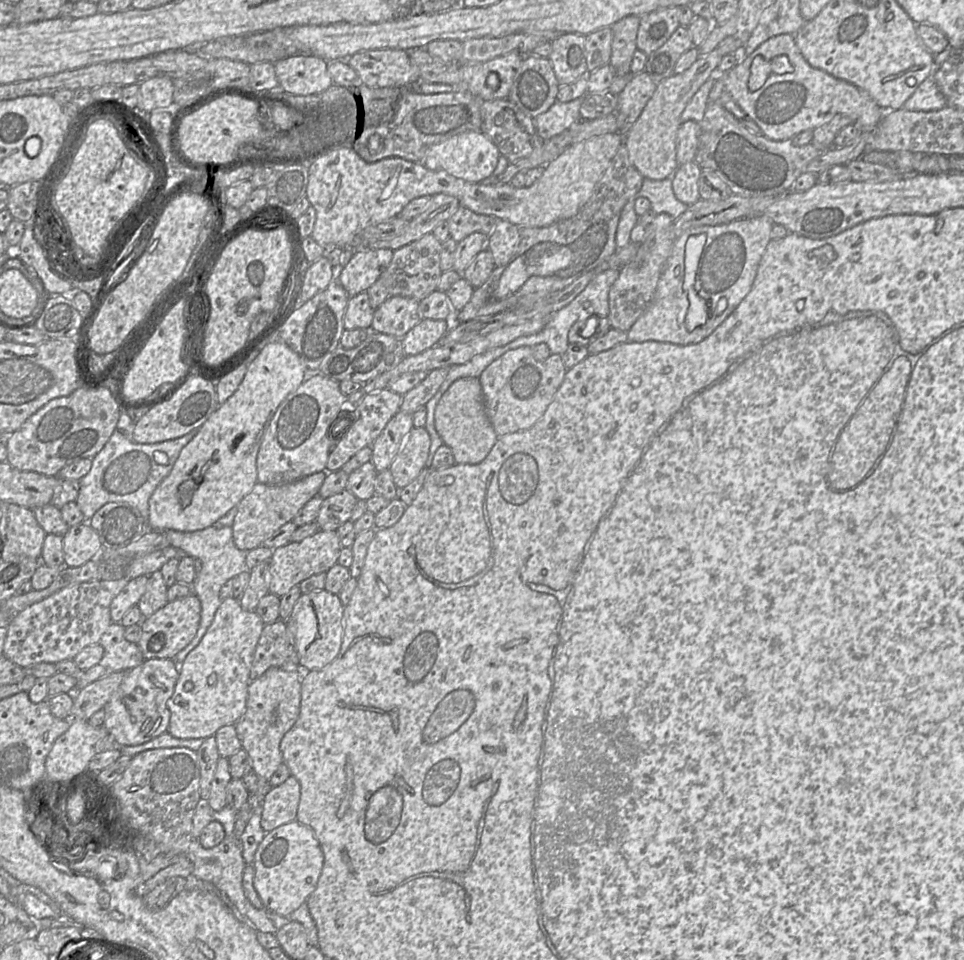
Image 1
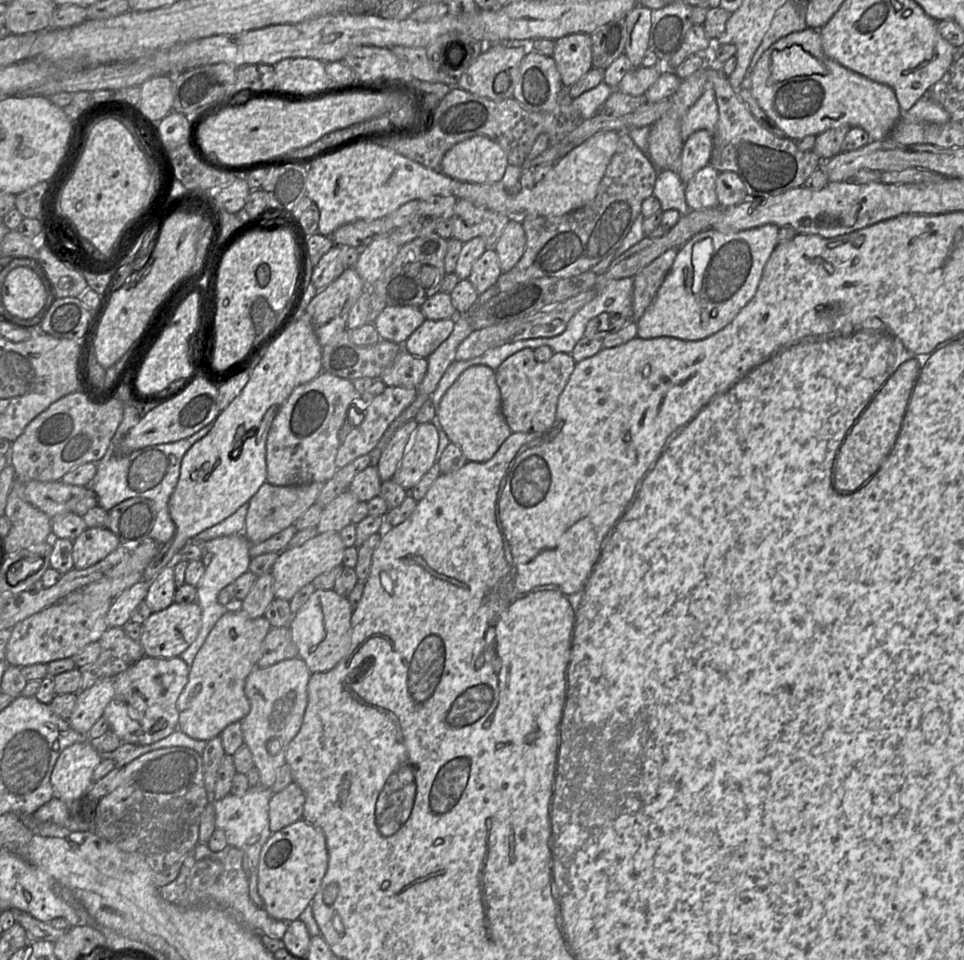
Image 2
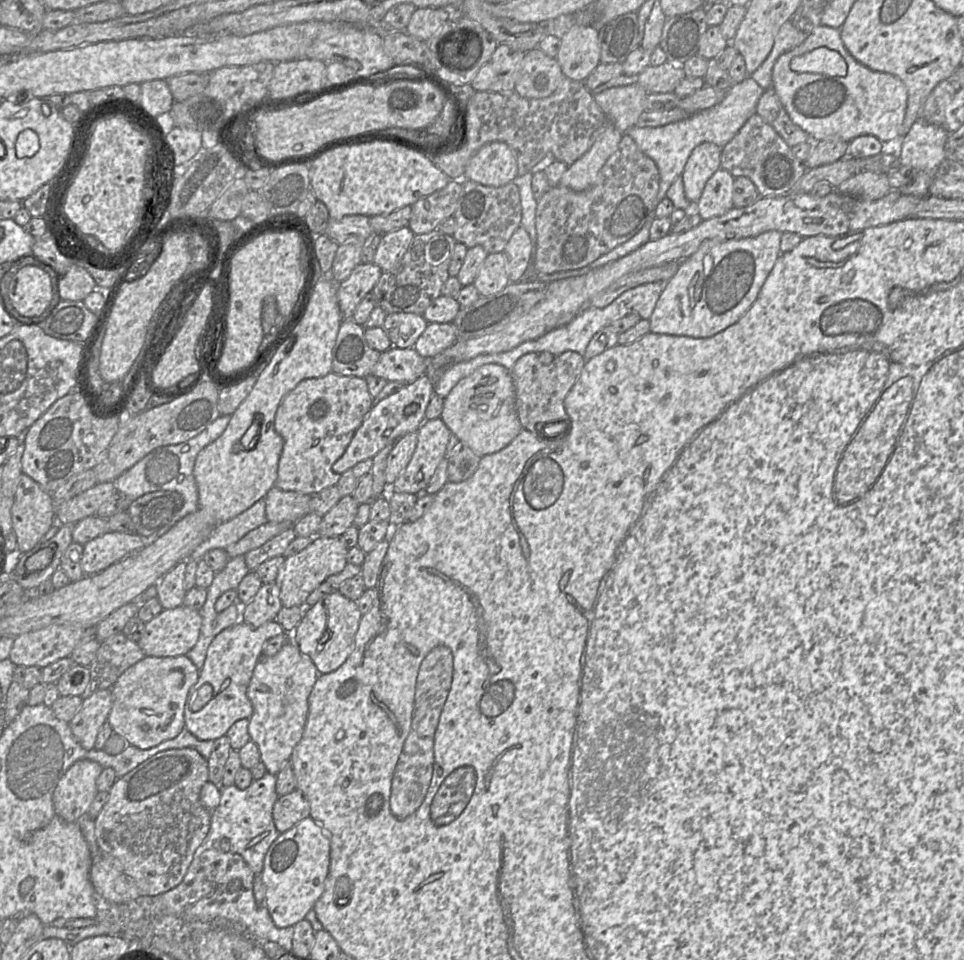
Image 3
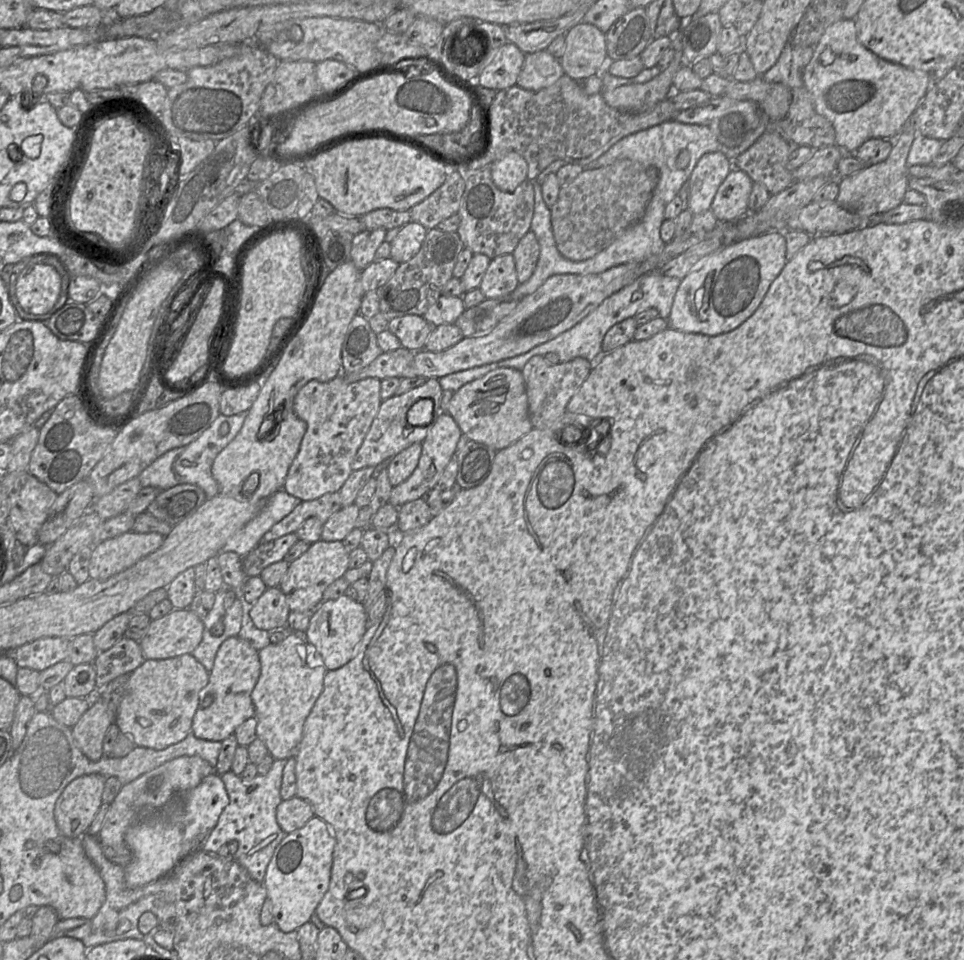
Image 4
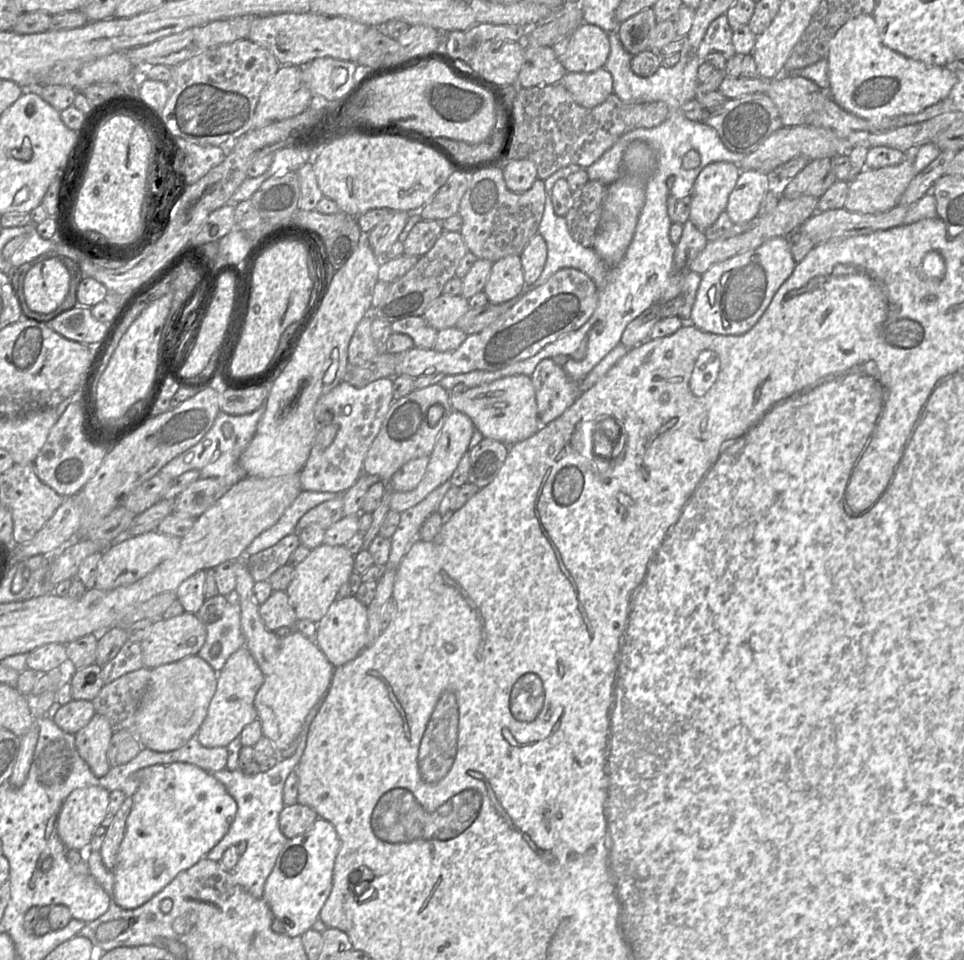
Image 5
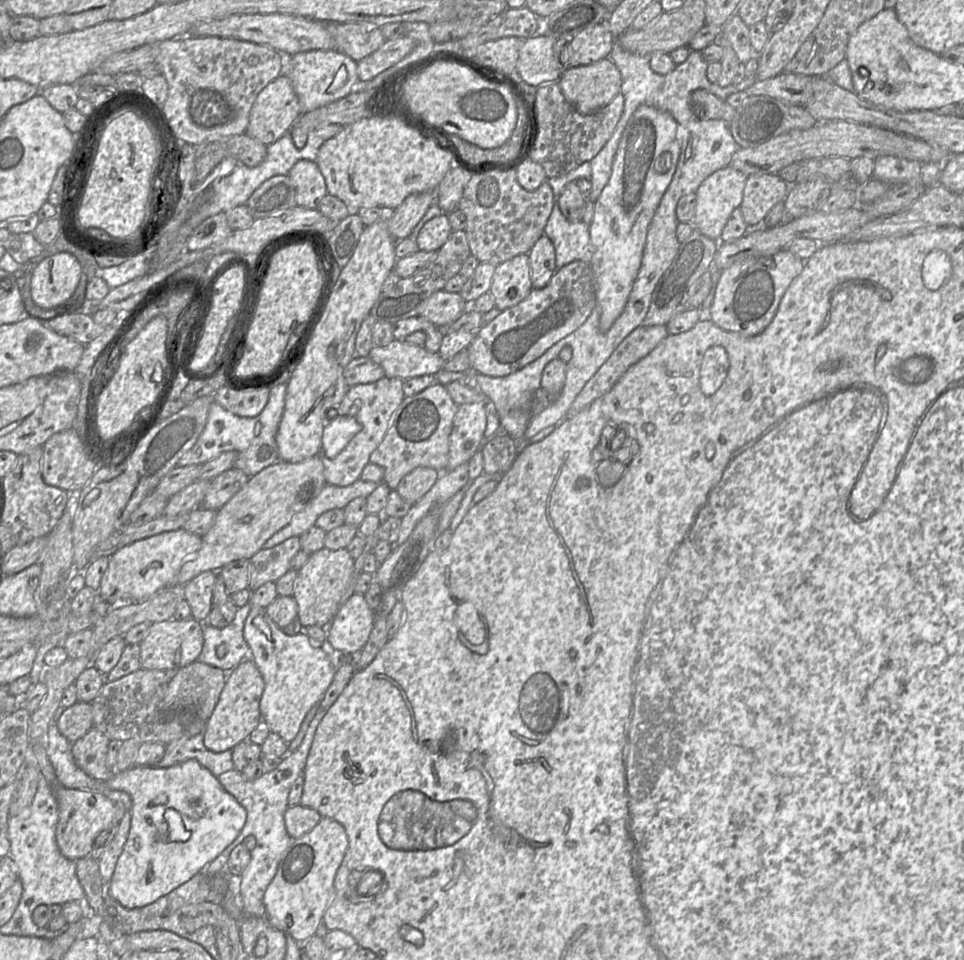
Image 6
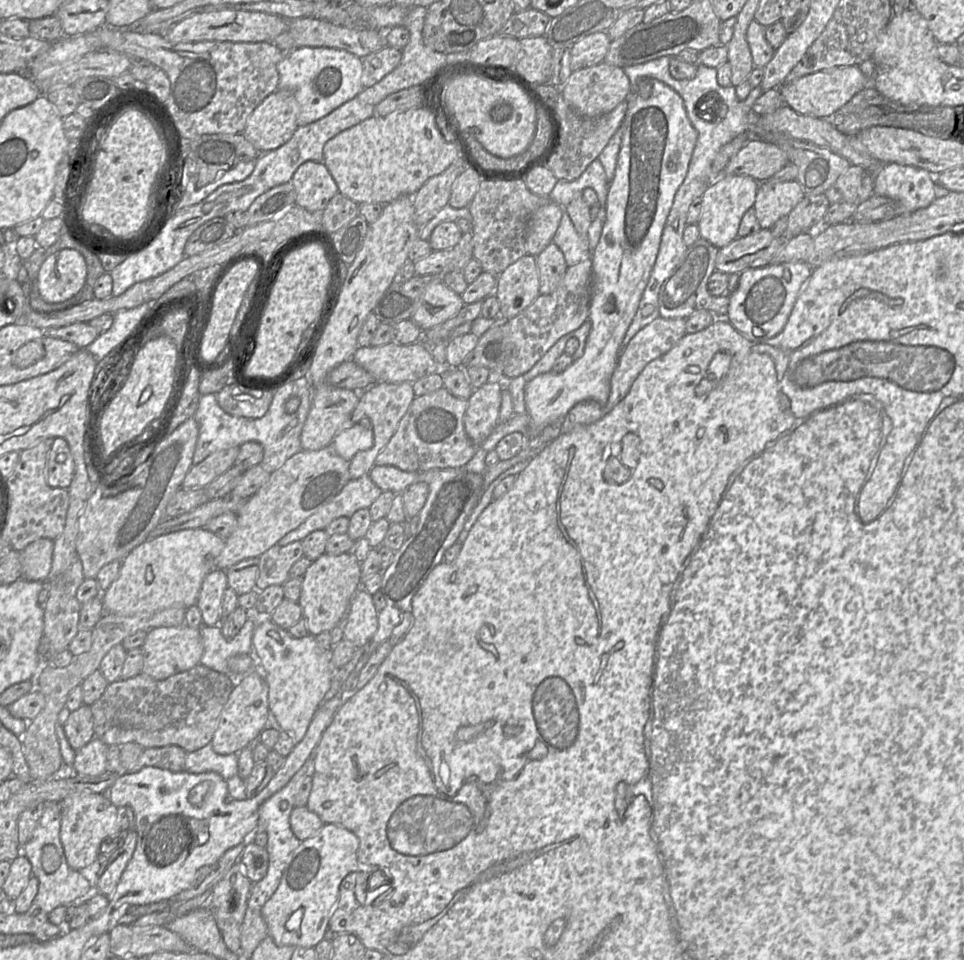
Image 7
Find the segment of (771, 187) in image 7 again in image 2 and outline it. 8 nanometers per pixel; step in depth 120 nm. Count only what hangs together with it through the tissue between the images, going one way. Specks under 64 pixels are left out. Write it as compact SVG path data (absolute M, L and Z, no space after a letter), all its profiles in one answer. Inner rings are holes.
M711 165L700 169L685 184L685 198L691 210L703 210L719 206L716 180L719 172Z

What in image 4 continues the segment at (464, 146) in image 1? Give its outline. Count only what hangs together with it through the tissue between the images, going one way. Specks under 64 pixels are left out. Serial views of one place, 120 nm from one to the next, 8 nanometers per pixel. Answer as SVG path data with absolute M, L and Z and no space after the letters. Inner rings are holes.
M509 152L490 165L491 177L501 191L512 192L527 179L526 160L516 152Z

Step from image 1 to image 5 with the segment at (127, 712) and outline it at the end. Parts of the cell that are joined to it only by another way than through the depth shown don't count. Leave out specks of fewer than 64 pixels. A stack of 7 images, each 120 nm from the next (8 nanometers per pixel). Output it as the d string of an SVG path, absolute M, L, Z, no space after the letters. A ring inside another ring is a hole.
M197 654L153 668L135 716L134 734L143 748L169 752L197 734L215 694L217 679L218 673Z

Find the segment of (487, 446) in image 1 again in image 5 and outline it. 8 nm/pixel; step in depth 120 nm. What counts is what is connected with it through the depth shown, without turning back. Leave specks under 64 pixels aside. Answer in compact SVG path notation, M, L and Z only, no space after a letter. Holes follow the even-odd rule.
M512 375L485 385L468 388L461 394L452 394L449 399L453 410L466 414L484 438L513 445L534 435L540 428L535 389L531 378Z

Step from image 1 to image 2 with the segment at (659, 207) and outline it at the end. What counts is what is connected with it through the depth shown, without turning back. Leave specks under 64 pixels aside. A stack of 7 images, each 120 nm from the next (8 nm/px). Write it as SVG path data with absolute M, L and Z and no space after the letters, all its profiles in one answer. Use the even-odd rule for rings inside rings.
M677 169L658 172L653 196L660 201L661 211L676 209L682 216L691 211L685 198L685 183Z

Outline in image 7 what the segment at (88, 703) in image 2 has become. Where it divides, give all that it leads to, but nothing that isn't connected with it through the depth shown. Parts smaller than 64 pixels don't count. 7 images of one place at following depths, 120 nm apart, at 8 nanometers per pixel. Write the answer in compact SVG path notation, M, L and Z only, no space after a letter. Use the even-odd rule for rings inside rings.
M94 737L76 751L71 770L75 774L100 776L107 772L108 745Z

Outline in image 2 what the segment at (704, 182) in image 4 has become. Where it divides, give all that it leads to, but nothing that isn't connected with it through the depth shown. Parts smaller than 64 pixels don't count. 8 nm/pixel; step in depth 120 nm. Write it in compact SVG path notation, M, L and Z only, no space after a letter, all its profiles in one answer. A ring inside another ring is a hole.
M698 130L684 142L678 172L683 183L687 183L700 169L709 164L713 147L712 134Z

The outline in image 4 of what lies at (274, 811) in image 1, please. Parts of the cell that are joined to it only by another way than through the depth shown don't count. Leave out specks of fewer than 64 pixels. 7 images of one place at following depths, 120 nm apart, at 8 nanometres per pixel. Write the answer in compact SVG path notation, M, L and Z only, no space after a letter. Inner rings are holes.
M298 796L282 800L276 808L277 823L286 834L301 828L313 816L311 804Z

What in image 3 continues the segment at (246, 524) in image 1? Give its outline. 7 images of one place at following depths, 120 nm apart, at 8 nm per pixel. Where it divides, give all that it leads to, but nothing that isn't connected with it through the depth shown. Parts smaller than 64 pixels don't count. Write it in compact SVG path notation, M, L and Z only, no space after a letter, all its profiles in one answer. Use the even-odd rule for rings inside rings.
M272 487L264 497L267 521L295 524L308 513L310 499L311 495Z

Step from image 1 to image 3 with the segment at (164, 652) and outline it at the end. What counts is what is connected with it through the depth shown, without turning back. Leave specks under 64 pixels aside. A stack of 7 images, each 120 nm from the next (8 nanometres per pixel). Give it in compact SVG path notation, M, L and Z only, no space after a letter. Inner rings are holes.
M181 605L163 609L156 617L145 623L143 635L137 642L146 656L173 657L186 655L196 644L202 626L201 612Z

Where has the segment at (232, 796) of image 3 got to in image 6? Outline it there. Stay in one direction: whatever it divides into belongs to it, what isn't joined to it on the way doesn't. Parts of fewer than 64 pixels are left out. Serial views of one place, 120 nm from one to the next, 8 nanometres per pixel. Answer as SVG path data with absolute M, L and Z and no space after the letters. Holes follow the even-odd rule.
M359 653L351 654L348 657L350 660L344 661L336 670L332 683L318 703L316 715L311 721L301 744L294 752L282 757L280 764L274 770L265 772L261 777L255 780L246 779L240 771L235 769L217 776L223 788L245 808L247 817L245 825L236 839L210 862L202 872L207 876L223 873L226 869L227 860L231 851L237 845L242 844L244 838L253 835L256 838L256 845L251 851L251 859L247 868L239 877L240 904L244 914L247 916L266 917L266 910L263 903L264 893L274 878L278 865L291 843L291 837L287 833L284 823L284 813L288 807L288 793L294 781L299 776L303 776L307 756L320 721L341 695L353 674L358 671L357 663L359 661Z

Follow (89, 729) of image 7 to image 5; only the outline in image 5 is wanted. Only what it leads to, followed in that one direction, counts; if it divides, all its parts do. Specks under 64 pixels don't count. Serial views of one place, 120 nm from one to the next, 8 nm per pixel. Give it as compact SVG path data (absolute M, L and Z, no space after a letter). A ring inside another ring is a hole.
M72 699L58 709L53 721L63 731L75 735L89 723L95 713L92 701Z

